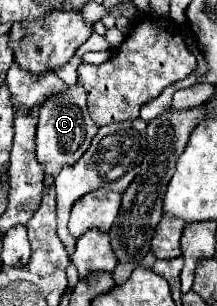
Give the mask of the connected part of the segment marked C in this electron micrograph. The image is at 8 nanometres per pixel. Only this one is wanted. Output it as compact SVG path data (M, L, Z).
M81 84L69 86L67 90L47 98L41 106L41 116L37 124L37 140L35 140L37 160L45 166L47 174L57 176L57 172L65 164L73 164L85 154L97 130L99 126L91 120L87 106L85 106L85 88Z

